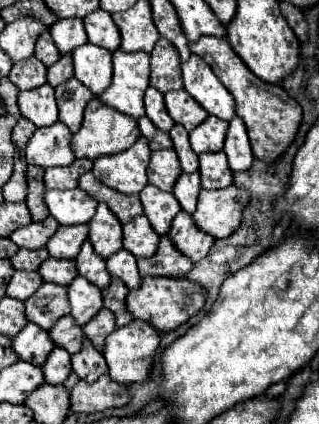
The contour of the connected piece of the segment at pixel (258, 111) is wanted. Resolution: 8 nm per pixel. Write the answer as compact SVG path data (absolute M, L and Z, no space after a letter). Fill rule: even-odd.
M200 37L198 43L190 43L190 51L200 55L222 81L222 85L232 93L236 101L238 117L244 119L248 127L248 137L252 143L252 153L256 159L272 163L290 147L296 131L302 123L302 109L294 97L290 97L280 85L270 85L252 75L252 71L242 63L226 39Z

